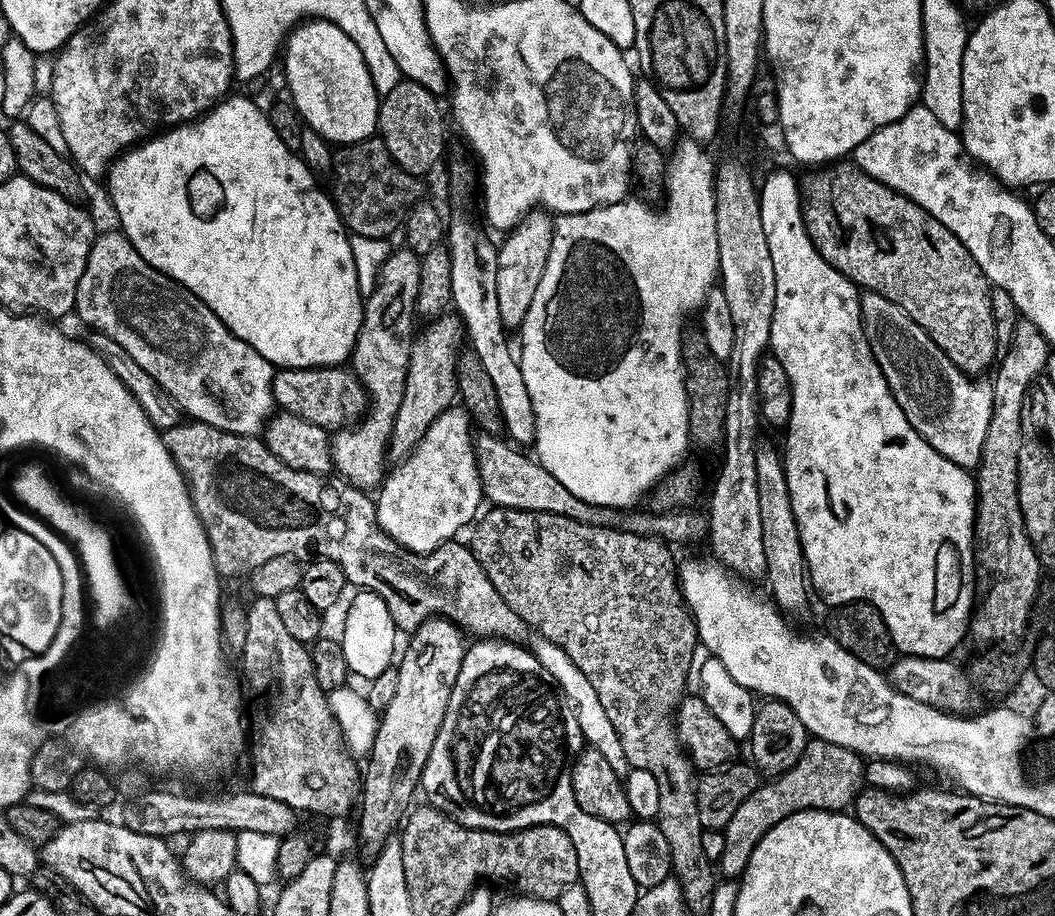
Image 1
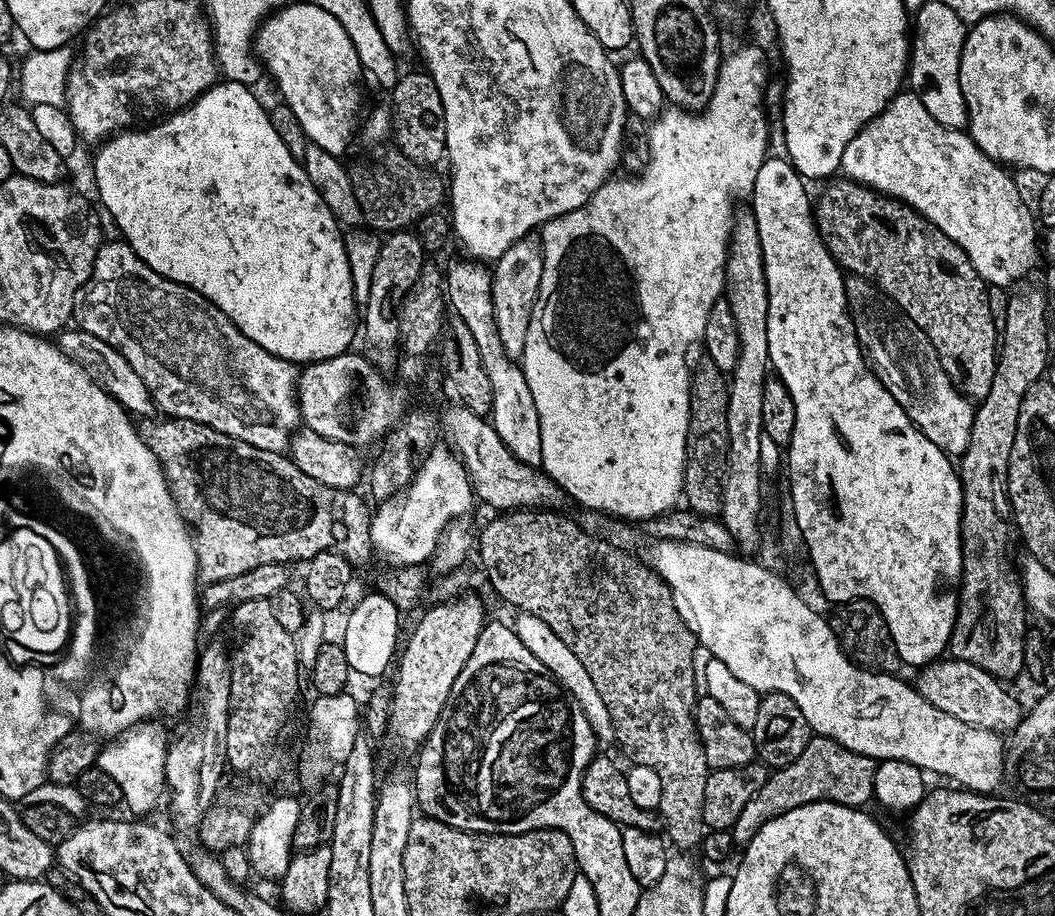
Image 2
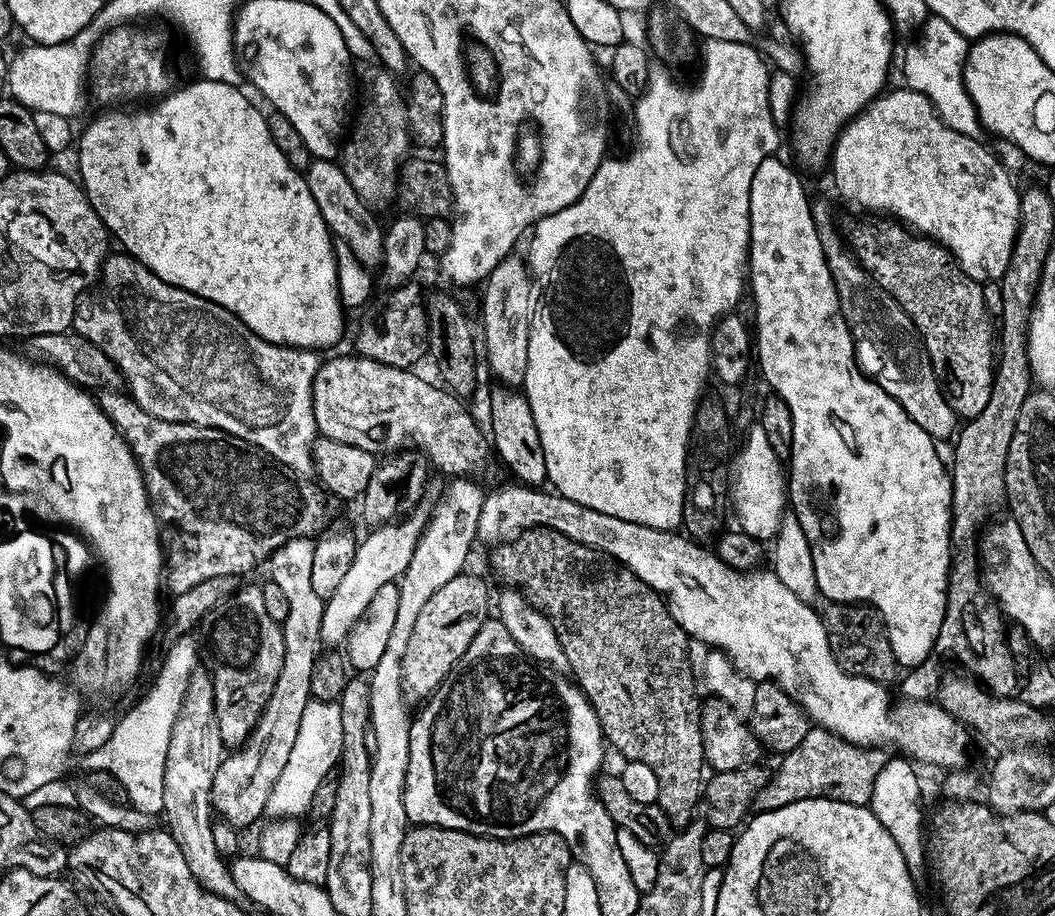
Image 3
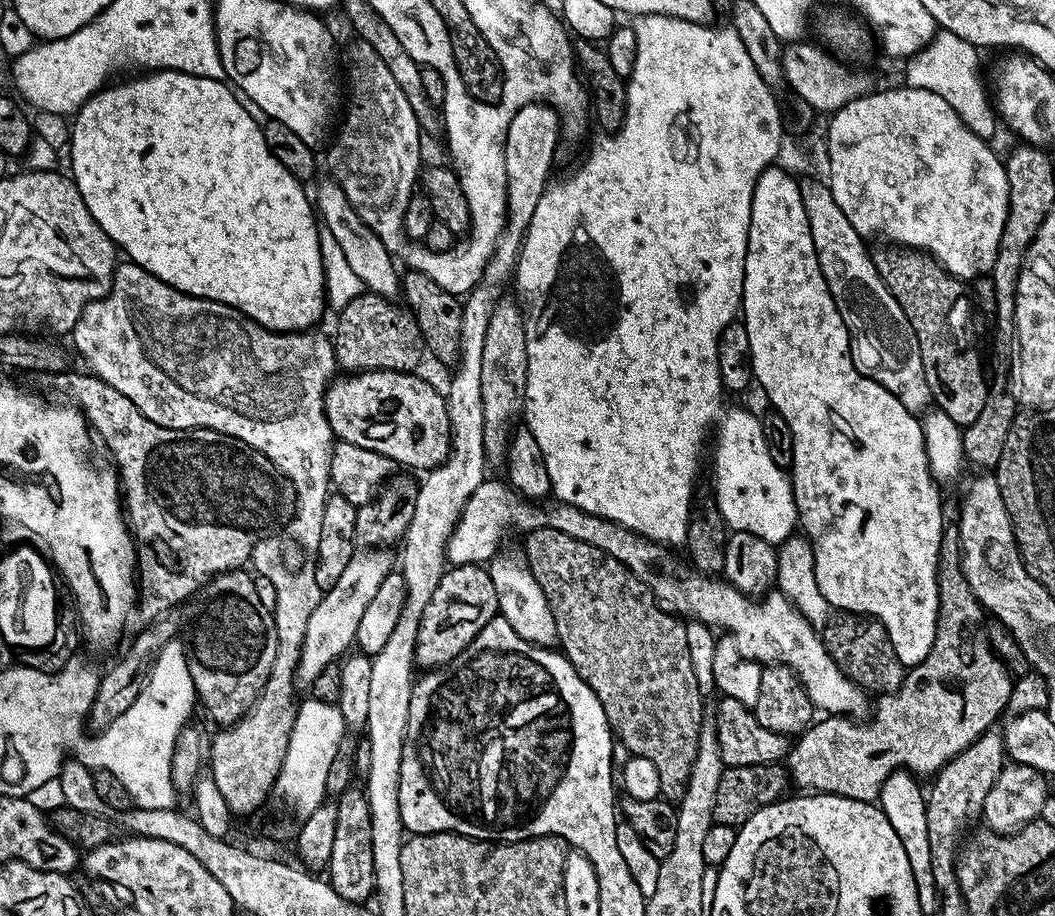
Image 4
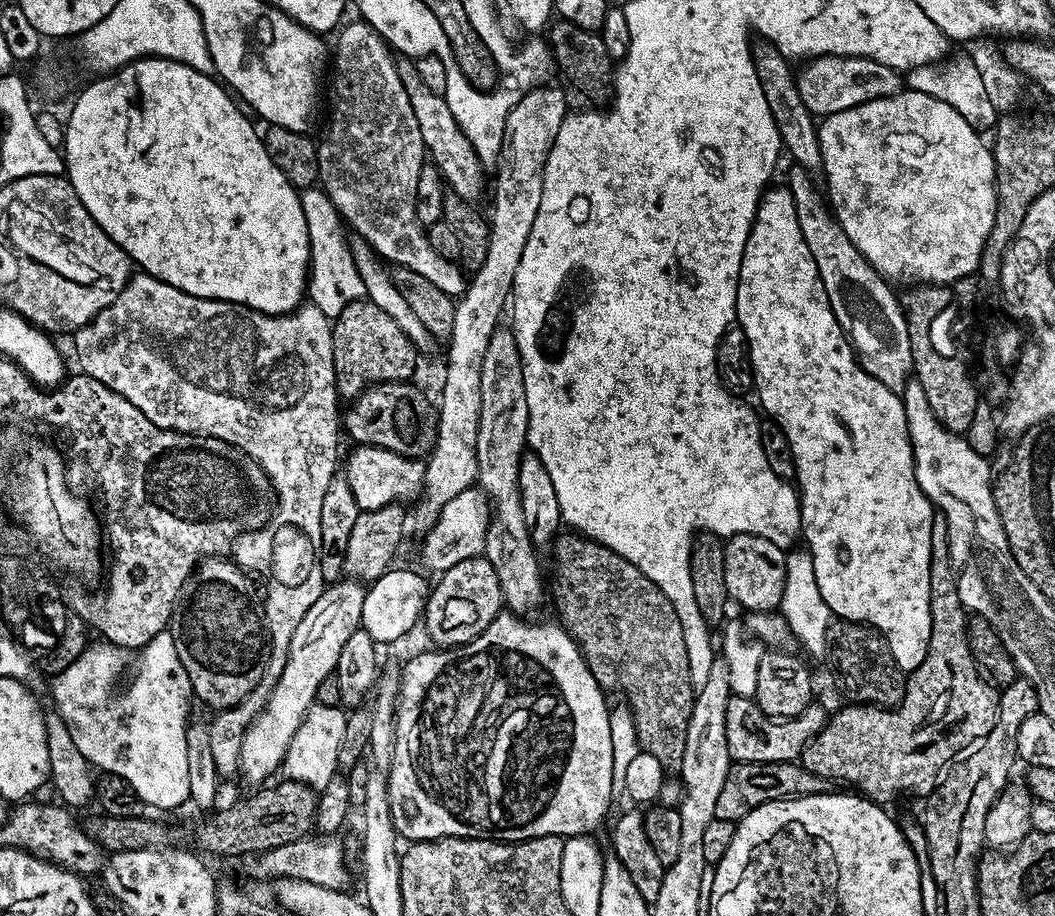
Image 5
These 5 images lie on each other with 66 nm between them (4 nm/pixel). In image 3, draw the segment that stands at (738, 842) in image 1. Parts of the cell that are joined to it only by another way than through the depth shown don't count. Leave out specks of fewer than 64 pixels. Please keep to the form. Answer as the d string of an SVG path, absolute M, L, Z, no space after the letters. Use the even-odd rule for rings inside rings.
M819 726L809 727L806 738L794 746L794 750L783 753L780 765L768 777L768 784L756 796L756 812L778 810L799 800L841 800L847 804L868 806L874 790L875 778L889 759L883 747L862 748L851 744L838 734Z

